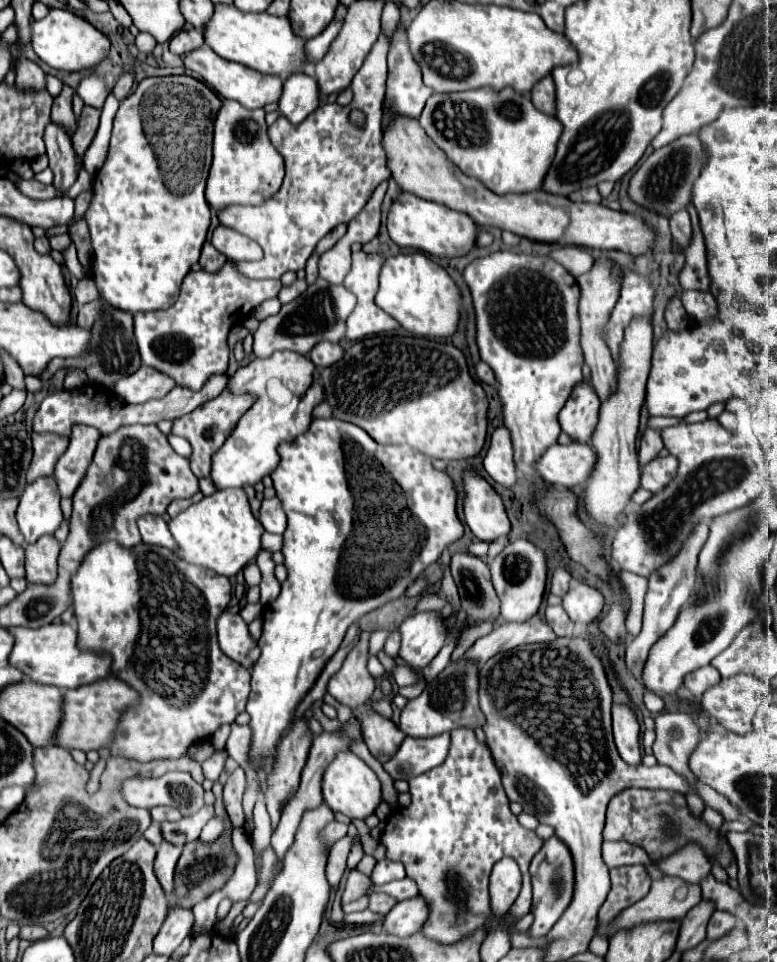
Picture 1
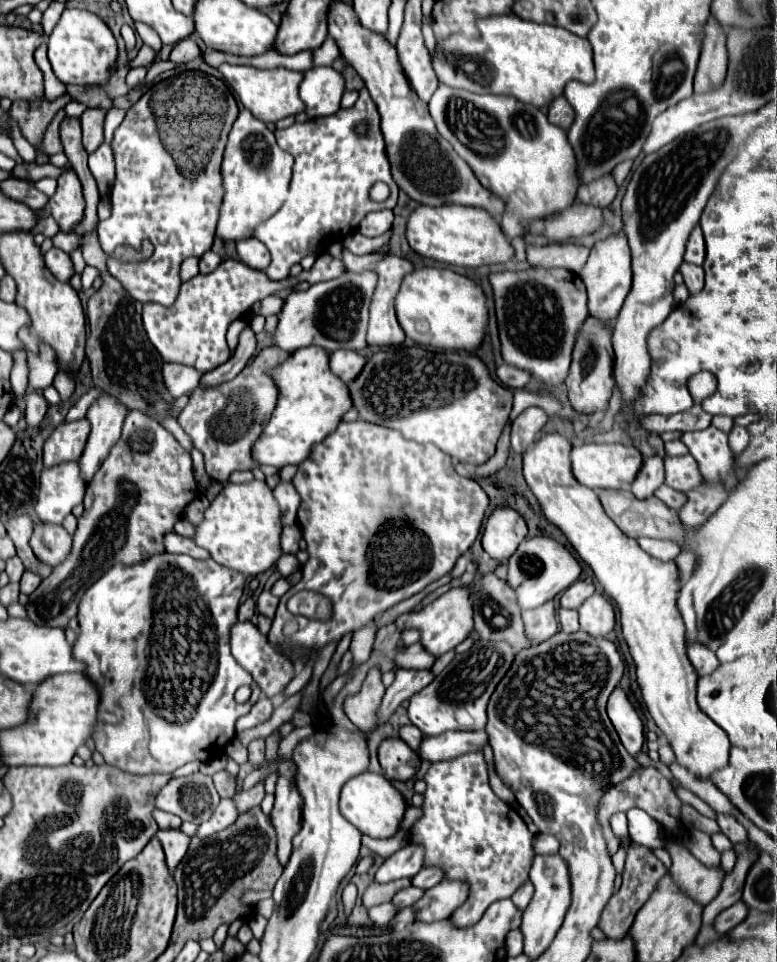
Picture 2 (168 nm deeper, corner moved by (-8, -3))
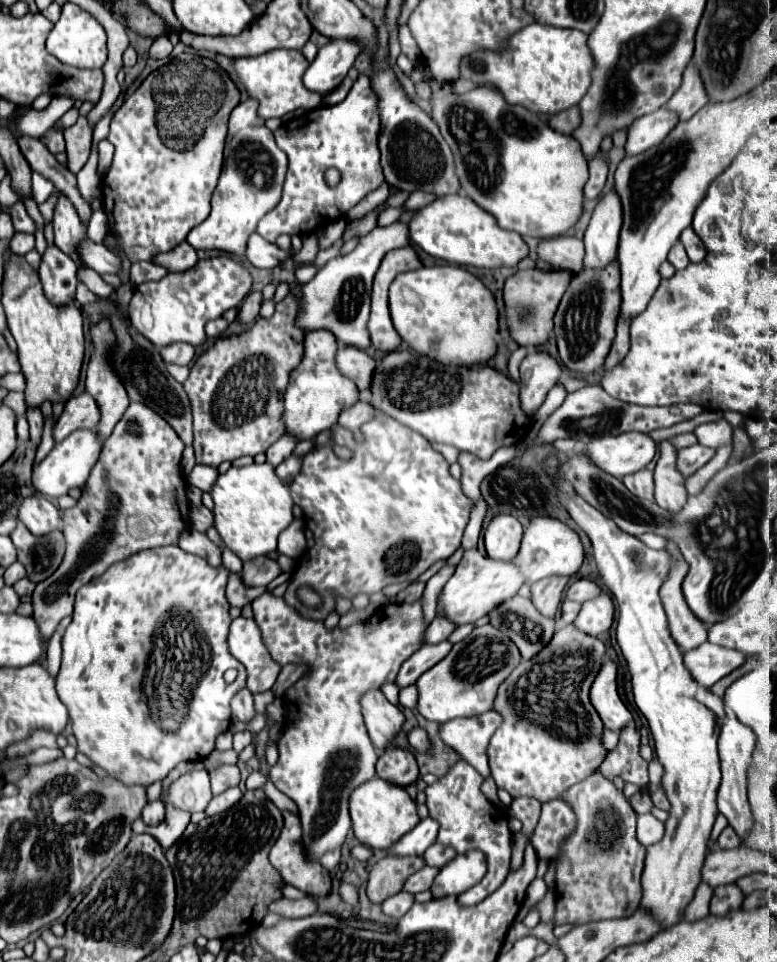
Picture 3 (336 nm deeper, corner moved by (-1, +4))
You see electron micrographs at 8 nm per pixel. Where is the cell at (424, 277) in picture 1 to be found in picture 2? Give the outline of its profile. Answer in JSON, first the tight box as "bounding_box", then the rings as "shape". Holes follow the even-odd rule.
{"bounding_box":[396,267,488,351],"shape":[[[422,267],[404,275],[396,295],[396,315],[406,337],[422,347],[448,351],[476,349],[482,343],[488,323],[486,297],[482,289],[468,277],[444,267]]]}

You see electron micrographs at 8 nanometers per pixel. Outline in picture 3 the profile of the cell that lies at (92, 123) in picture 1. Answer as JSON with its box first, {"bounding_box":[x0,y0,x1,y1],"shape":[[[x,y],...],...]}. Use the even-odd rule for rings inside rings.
{"bounding_box":[65,116,93,174],"shape":[[[79,116],[79,120],[65,130],[65,142],[67,142],[67,168],[77,174],[85,162],[89,160],[91,152],[91,138],[93,132],[89,128],[89,122],[85,116]]]}

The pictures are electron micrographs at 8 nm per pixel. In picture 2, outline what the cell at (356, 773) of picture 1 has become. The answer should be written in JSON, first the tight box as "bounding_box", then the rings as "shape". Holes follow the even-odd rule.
{"bounding_box":[340,771,406,839],"shape":[[[364,771],[356,777],[352,777],[344,787],[340,795],[340,813],[360,829],[360,833],[366,833],[376,839],[386,839],[392,837],[398,831],[398,823],[402,821],[406,811],[404,797],[400,791],[392,787],[392,783],[374,771]]]}

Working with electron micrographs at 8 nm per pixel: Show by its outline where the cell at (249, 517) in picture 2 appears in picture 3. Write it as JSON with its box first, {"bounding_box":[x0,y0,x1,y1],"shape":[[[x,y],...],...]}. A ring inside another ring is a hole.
{"bounding_box":[211,462,293,560],"shape":[[[269,462],[243,468],[231,466],[229,472],[217,478],[211,496],[215,502],[215,528],[225,546],[241,560],[273,554],[277,548],[277,536],[293,522],[293,498],[289,486],[277,478],[275,468]]]}

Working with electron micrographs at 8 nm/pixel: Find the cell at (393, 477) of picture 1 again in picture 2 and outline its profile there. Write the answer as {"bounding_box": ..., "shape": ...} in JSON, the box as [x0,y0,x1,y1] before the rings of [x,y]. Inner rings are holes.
{"bounding_box":[268,419,488,657],"shape":[[[362,419],[354,423],[342,421],[334,433],[314,445],[310,455],[298,465],[292,485],[302,499],[296,521],[306,539],[310,557],[306,565],[302,565],[300,583],[280,599],[272,631],[268,633],[270,645],[274,649],[290,651],[292,657],[302,655],[302,651],[294,651],[292,647],[318,653],[328,643],[338,643],[346,633],[370,625],[386,609],[424,591],[430,583],[450,573],[456,559],[464,555],[478,537],[488,507],[488,495],[482,487],[474,479],[458,475],[452,467],[452,459],[438,447],[408,441],[394,429],[370,425]],[[298,591],[316,591],[330,599],[330,619],[294,617],[288,613],[286,601]],[[288,619],[298,621],[298,631],[292,639],[286,639],[282,633]]]}

